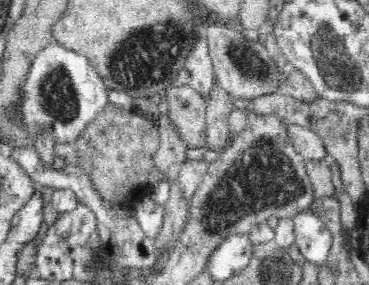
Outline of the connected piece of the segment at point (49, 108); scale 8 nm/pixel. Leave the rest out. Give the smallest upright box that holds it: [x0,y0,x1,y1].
[22,41,109,144]

